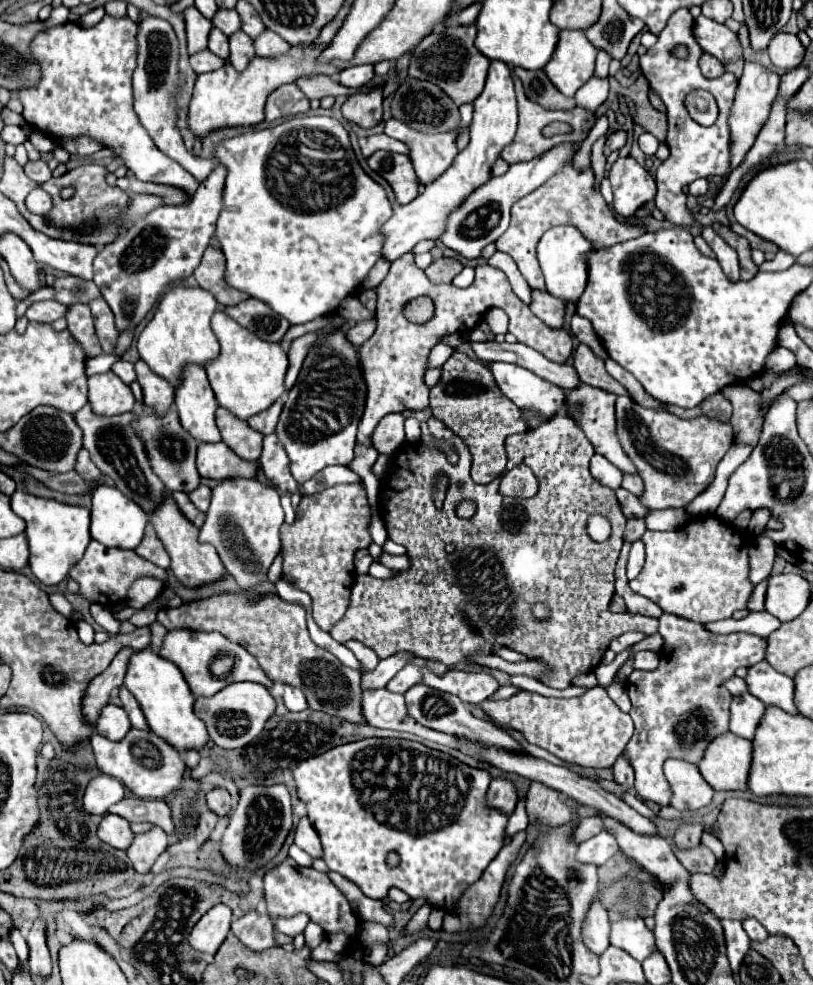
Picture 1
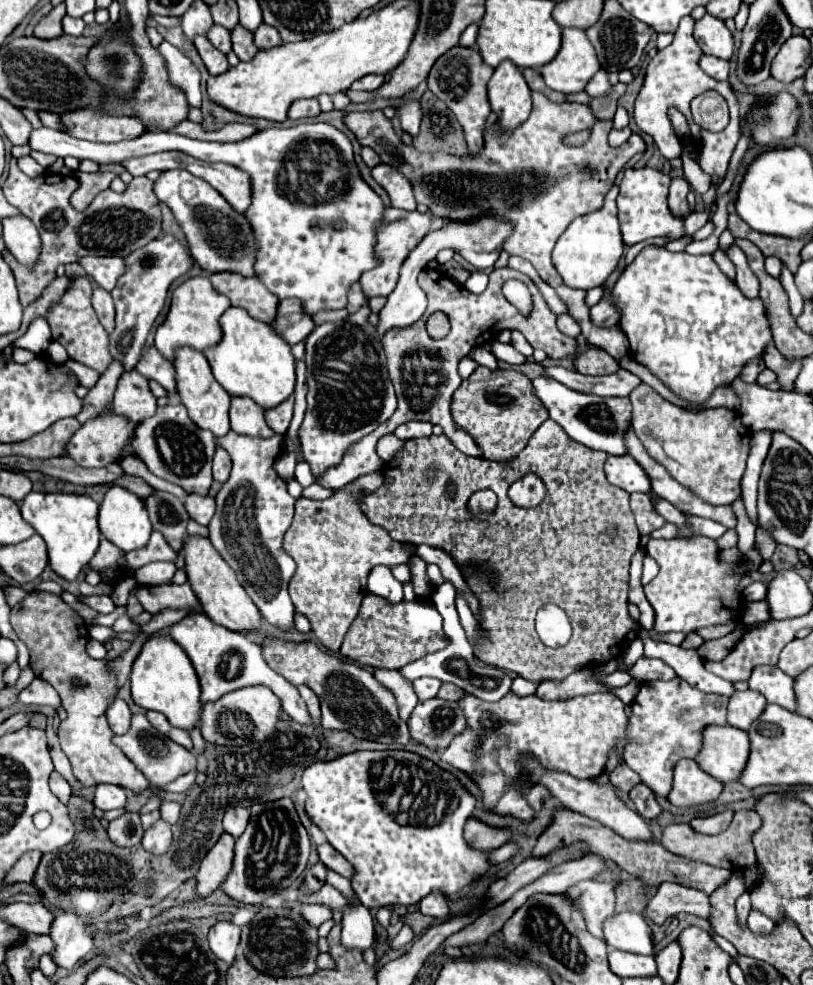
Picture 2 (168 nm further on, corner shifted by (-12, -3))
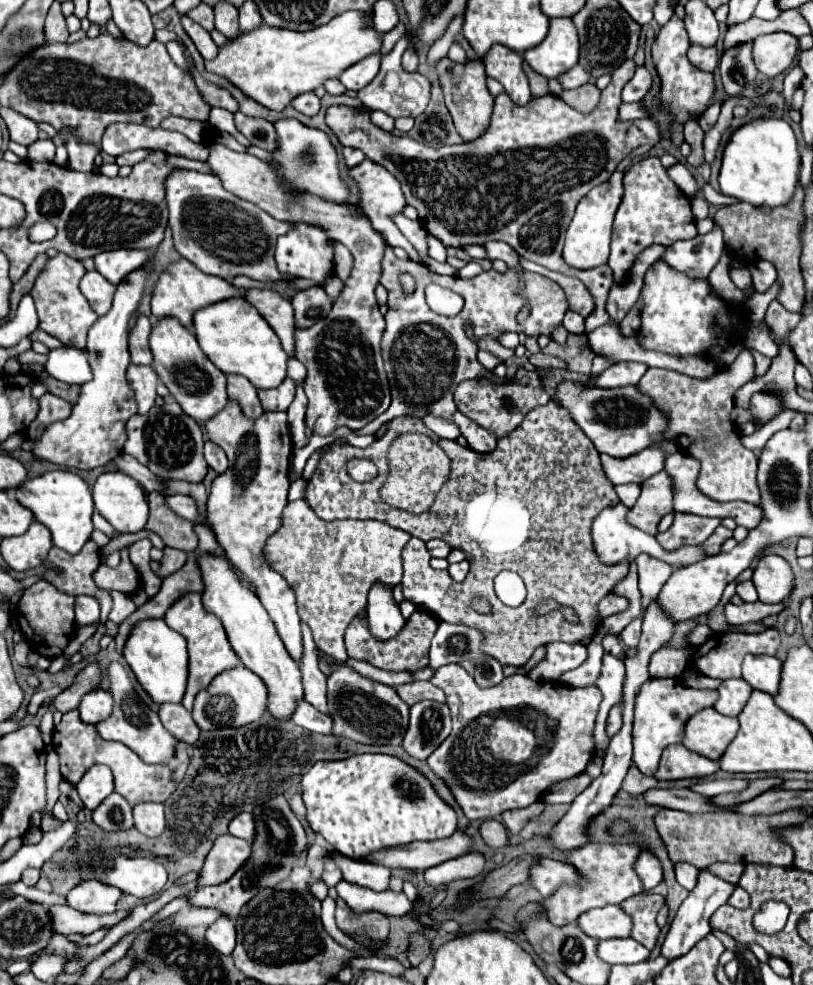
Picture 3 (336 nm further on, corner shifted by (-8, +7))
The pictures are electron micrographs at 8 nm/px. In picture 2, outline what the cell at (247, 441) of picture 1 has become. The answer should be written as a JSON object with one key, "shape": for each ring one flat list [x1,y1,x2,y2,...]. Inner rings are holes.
{"shape":[[233,396,231,400,231,430,237,434,245,436,259,436,259,438,269,438,273,430,265,422,265,410,255,404,251,398,243,396]]}

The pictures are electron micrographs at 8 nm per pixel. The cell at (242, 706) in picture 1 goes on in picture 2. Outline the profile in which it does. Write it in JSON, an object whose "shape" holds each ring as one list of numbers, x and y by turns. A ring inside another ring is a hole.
{"shape":[[249,686,243,690,235,690,231,694,225,694,215,702,207,702,201,710,199,726,201,726,203,738,211,744,243,746,249,742,265,740,273,732,279,720,279,712,281,712,281,702,271,690,267,690,267,686]]}

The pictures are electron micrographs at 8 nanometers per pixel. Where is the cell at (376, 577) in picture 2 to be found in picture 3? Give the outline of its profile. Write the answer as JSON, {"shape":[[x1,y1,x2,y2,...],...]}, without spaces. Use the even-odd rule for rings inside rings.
{"shape":[[383,582,373,584,373,588,369,590,367,614,369,628,379,640,395,636,395,632,399,632,399,628,405,624,399,604,393,598,393,588,389,588]]}

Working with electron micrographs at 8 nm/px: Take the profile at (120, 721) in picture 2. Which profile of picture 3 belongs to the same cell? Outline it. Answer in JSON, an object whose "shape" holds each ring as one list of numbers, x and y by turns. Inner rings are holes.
{"shape":[[107,690,89,692,87,696,83,696,83,700,79,704,79,712,81,712,83,722,97,724,97,722,105,720,113,712,113,696,111,696,111,692,107,692]]}

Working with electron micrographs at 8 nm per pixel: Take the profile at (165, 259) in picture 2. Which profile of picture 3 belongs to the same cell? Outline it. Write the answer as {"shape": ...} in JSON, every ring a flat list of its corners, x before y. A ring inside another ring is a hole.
{"shape":[[153,258,145,262,141,268,129,272,117,284,111,310,91,326,89,338,87,338,87,350,89,350,93,380,81,386,81,394,77,404,73,406,71,416,67,420,51,424,51,428,47,428,41,440,33,446,33,454,39,460,47,460,61,466,73,466,81,470,91,470,95,466,105,466,115,456,119,456,119,452,123,452,123,444,127,440,125,424,133,414,137,414,133,392,125,380,125,370,131,364,129,320,137,314,137,308,145,292,145,282,151,272,153,272]]}

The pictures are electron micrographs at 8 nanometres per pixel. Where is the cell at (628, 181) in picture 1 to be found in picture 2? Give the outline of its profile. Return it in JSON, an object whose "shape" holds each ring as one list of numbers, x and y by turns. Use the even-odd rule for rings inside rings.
{"shape":[[639,168,639,170,625,170,621,180,621,192,617,196,619,206,619,224,625,246,633,246,647,238,669,238,679,240,685,236,683,218,671,214,667,206,667,192,669,192,671,178,655,168]]}

